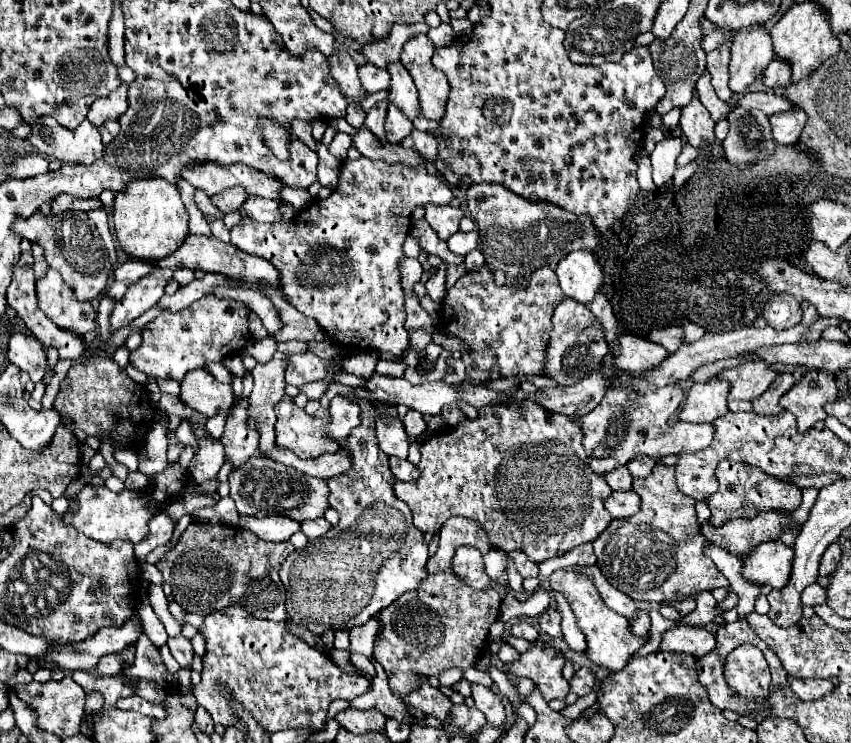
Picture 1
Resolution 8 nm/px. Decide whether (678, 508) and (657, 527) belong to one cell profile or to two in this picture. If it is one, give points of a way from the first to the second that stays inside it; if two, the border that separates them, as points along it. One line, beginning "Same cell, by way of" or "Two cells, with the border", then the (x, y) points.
Same cell, by way of (670, 518)

